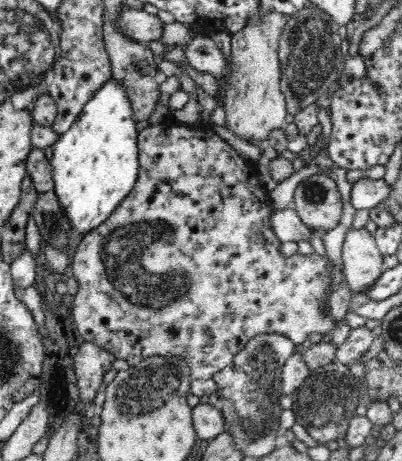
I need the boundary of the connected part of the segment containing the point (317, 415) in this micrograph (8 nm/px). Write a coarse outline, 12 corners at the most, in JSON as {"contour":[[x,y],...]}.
{"contour":[[330,362],[292,395],[319,444],[344,439],[360,401],[349,366]]}

